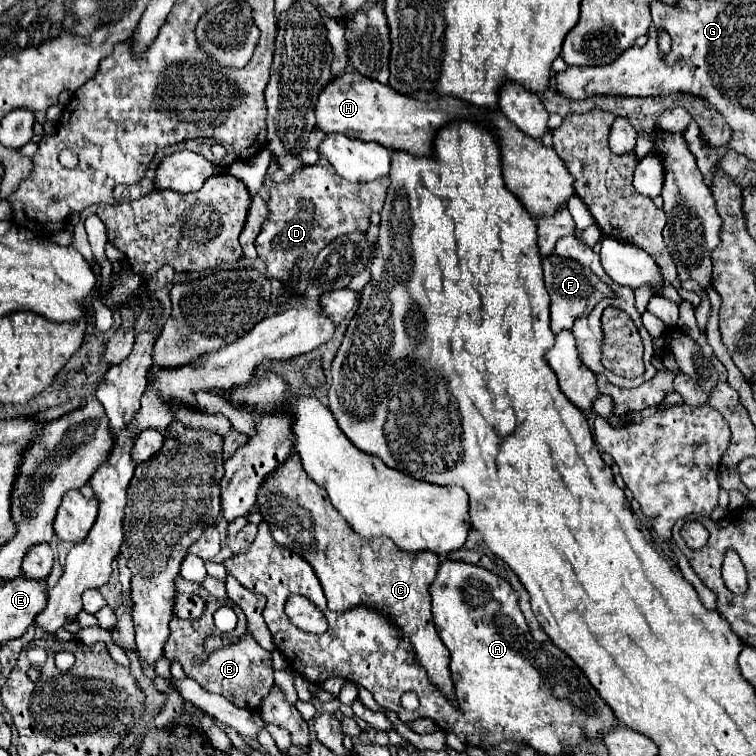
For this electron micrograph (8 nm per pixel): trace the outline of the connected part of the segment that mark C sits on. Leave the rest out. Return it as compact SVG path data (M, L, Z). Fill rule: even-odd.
M293 452L273 474L269 474L257 492L259 512L269 524L277 544L287 546L305 558L313 568L327 596L329 610L345 610L353 606L375 606L385 610L411 640L417 660L425 666L431 682L449 698L453 696L453 680L449 672L449 652L431 620L429 584L435 580L439 558L433 552L405 552L393 540L381 536L365 540L333 508L327 492L319 488L303 470L297 452Z

